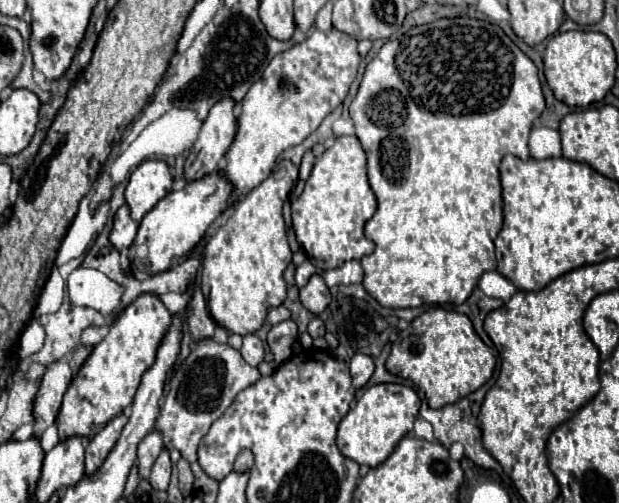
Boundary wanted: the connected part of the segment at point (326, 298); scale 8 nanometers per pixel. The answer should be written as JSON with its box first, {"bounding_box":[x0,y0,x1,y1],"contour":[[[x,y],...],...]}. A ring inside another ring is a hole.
{"bounding_box":[300,275,330,313],"contour":[[[312,275],[306,287],[300,289],[300,301],[302,305],[312,313],[322,313],[330,303],[330,291],[322,279],[322,275]]]}

